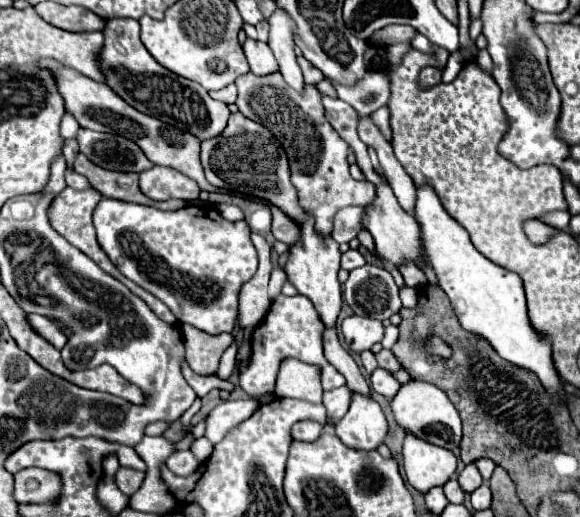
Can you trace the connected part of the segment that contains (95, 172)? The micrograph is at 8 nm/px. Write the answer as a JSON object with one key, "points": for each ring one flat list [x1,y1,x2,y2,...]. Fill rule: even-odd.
{"points":[[77,154,73,162,73,170,83,174,89,184,99,190,103,196,113,198,113,200,123,200,123,202,133,202,133,204,143,204,143,206,153,206,159,210,179,210,185,206,183,200,165,200,165,202,155,202,147,198,139,190,139,176,137,174,125,174,125,172,113,172,99,168,87,160,87,156]]}

